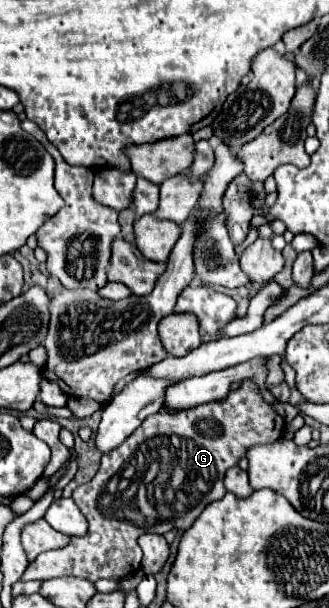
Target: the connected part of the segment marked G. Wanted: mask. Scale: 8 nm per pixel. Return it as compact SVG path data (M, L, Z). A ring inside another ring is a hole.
M245 379L241 381L237 391L229 391L229 395L221 401L203 403L191 409L183 409L177 413L155 413L147 417L115 453L107 453L101 457L101 467L97 475L77 487L73 491L73 499L81 513L89 521L89 533L85 537L71 537L69 545L63 549L41 553L35 561L29 563L25 573L21 575L21 581L45 581L53 577L81 577L87 581L97 579L113 579L119 581L131 573L135 573L141 565L141 549L137 545L137 537L143 533L167 533L171 529L185 531L191 527L191 523L199 517L199 513L205 509L207 503L213 503L221 499L227 491L223 485L225 471L229 467L235 467L239 459L245 457L247 449L255 445L267 445L275 443L283 437L285 421L275 411L273 403L269 403L261 389ZM199 421L205 421L209 425L207 435L199 433L197 425Z

